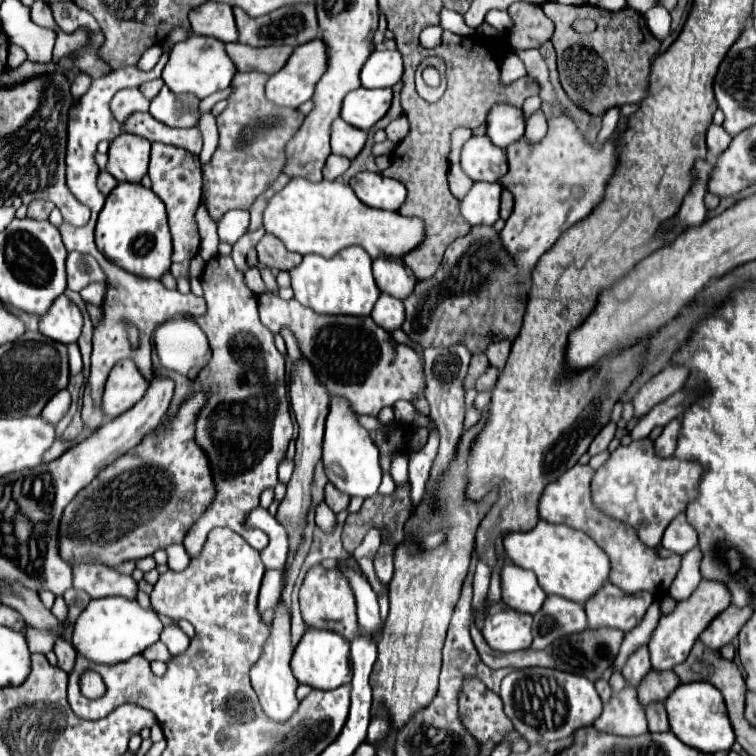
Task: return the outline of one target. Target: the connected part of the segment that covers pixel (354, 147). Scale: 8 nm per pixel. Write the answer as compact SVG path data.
M337 117L331 125L331 149L337 155L345 155L353 159L365 145L367 133L345 123L341 117Z

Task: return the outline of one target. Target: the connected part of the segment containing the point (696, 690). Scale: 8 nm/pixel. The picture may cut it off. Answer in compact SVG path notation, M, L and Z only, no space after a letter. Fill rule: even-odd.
M695 681L679 685L673 695L665 701L665 709L669 713L671 731L689 747L703 751L703 753L717 753L729 751L735 743L735 733L727 717L727 709L723 703L723 695L707 681Z

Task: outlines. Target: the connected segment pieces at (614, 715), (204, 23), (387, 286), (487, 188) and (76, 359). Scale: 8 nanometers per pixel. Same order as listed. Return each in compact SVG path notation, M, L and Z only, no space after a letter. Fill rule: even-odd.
M629 687L613 693L611 701L603 707L603 713L593 723L593 727L619 737L637 737L647 733L647 719L645 711L637 703L637 693L629 691Z
M207 1L189 13L189 23L193 33L215 37L219 41L237 41L237 27L233 11L225 3Z
M379 255L377 259L373 259L373 277L377 287L383 293L389 293L397 299L405 299L417 283L409 267L405 267L399 259L385 257L385 255Z
M473 183L459 203L461 217L469 225L493 225L499 219L501 189L499 183Z
M67 345L67 351L69 351L69 375L77 375L83 367L79 347L77 345Z

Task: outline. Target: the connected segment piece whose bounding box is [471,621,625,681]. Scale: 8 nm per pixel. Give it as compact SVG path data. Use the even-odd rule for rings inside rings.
M471 621L471 639L475 643L475 649L479 651L481 661L491 667L491 669L501 669L501 667L513 667L513 669L525 669L525 667L551 667L551 669L559 669L559 671L567 671L567 673L577 673L583 675L591 681L597 681L605 669L611 667L613 659L617 657L619 645L623 641L625 633L619 629L597 629L591 631L587 629L585 633L577 633L577 635L567 635L561 637L557 641L553 641L549 647L537 651L537 649L523 649L523 651L511 651L511 653L501 653L495 651L487 645L485 637L481 635L481 631L477 629L475 621Z

